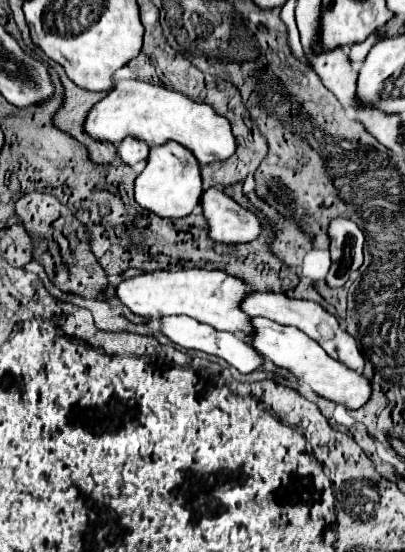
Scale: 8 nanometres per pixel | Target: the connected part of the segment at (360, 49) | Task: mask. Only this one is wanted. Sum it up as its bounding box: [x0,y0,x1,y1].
[350,36,380,62]

